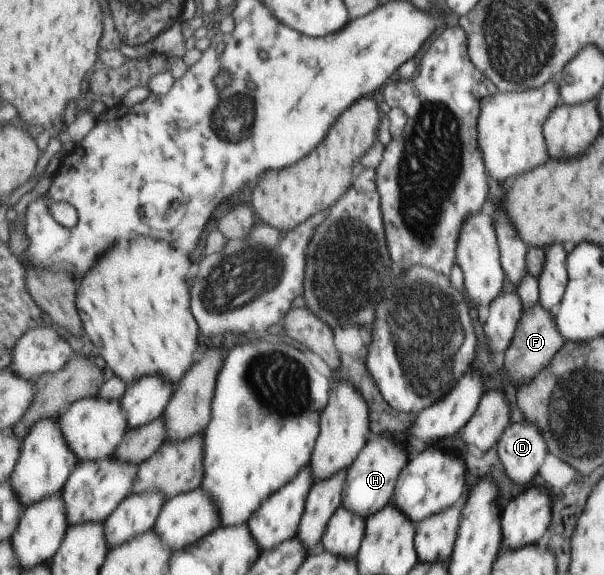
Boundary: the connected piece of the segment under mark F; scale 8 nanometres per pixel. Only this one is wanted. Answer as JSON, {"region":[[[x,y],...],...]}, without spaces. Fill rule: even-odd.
{"region":[[[538,302],[532,307],[522,309],[511,346],[501,357],[501,362],[510,376],[513,385],[528,383],[535,373],[538,373],[546,364],[550,363],[554,354],[563,346],[563,336],[556,328],[553,312],[544,309]]]}

